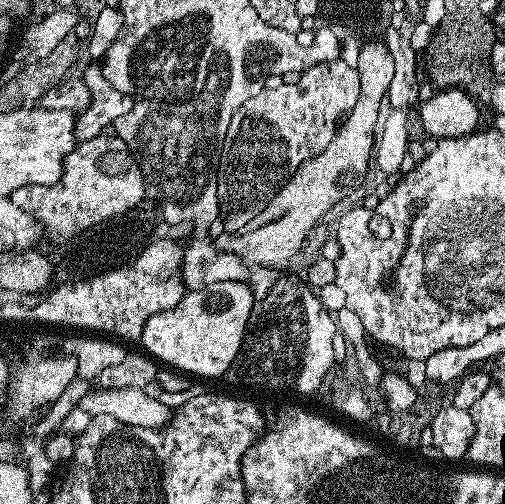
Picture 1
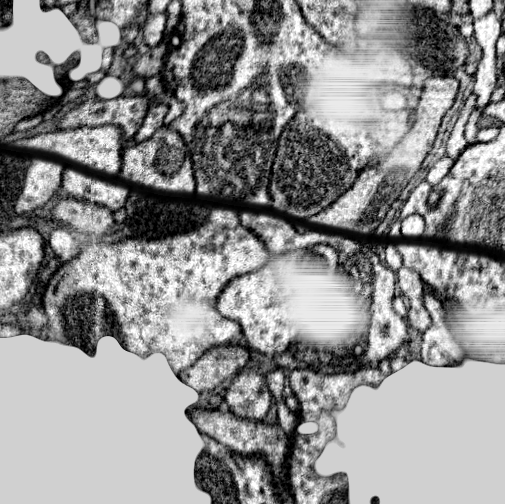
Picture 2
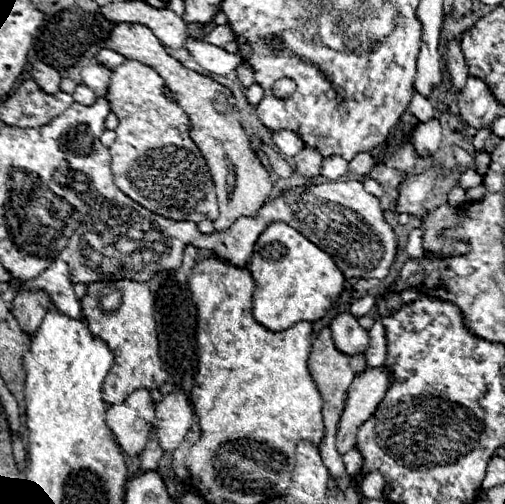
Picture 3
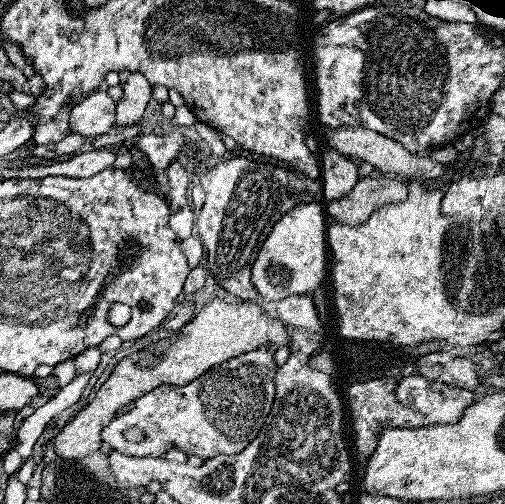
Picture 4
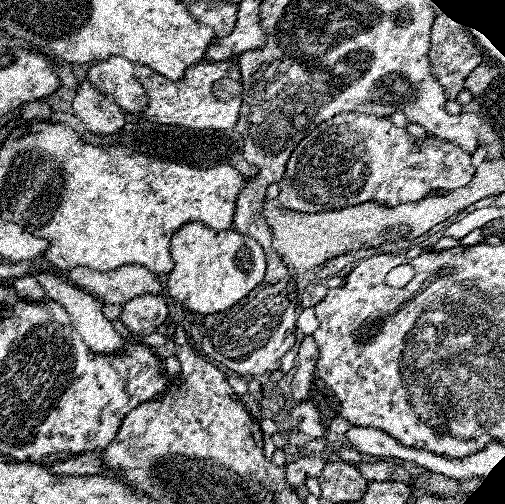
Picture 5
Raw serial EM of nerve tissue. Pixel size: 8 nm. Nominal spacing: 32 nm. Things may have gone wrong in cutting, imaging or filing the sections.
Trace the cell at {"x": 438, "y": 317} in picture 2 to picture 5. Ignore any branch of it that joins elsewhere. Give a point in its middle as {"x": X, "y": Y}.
{"x": 307, "y": 417}

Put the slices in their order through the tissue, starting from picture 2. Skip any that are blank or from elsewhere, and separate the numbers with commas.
2, 4, 5, 1, 3

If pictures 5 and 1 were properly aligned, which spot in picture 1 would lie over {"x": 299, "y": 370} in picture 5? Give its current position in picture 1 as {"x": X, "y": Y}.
{"x": 355, "y": 347}

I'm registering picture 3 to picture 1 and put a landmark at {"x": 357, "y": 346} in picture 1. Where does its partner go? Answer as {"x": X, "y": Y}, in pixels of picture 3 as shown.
{"x": 380, "y": 166}

